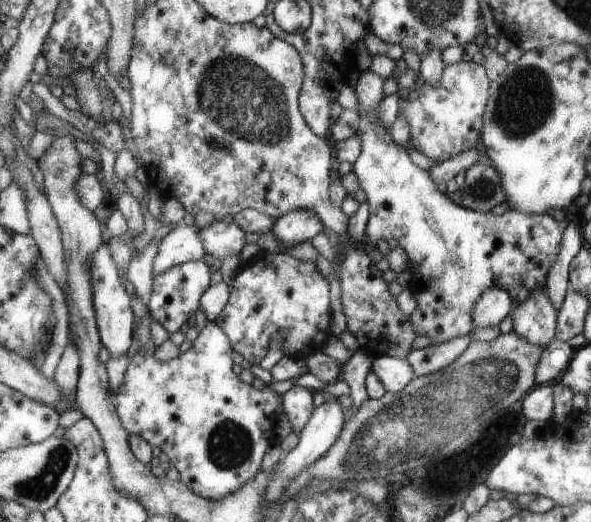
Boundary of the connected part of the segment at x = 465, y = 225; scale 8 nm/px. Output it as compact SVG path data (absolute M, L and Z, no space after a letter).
M370 70L360 71L356 82L352 85L358 104L363 108L357 112L358 127L354 135L361 142L358 158L352 163L351 171L356 175L359 187L365 193L370 208L365 238L373 248L379 238L386 242L391 238L407 256L404 284L408 286L417 300L417 306L411 313L411 322L417 335L426 336L434 344L450 340L454 337L468 335L474 328L471 323L471 312L475 302L488 289L500 287L508 291L514 303L526 301L531 290L540 290L546 285L547 274L552 270L553 263L559 254L562 226L550 215L527 215L518 211L508 210L503 214L494 215L490 212L479 213L452 204L443 192L436 189L435 182L427 171L416 168L400 145L390 140L387 126L380 126L377 117L378 102L382 100L382 78L378 78Z

